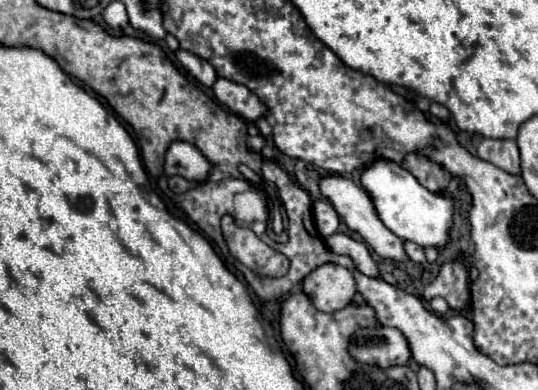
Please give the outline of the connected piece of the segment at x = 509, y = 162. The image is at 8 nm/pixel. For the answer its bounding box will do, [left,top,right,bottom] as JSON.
[477,139,519,173]

